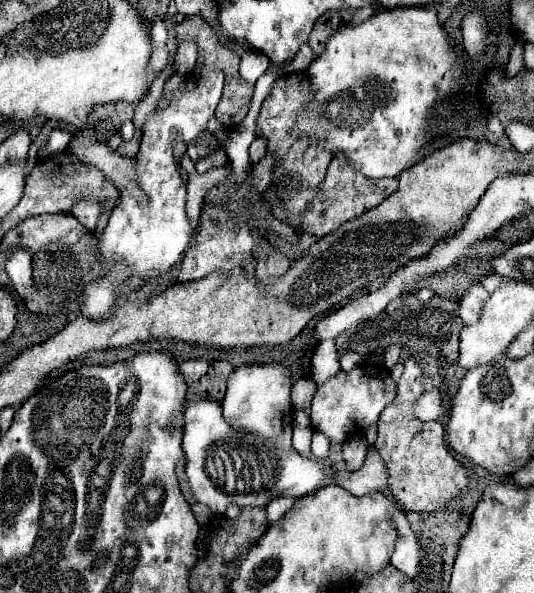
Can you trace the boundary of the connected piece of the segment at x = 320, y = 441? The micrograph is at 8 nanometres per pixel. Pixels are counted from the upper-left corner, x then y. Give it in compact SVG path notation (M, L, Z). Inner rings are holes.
M314 433L312 437L312 455L316 459L326 459L328 457L328 447L330 447L330 441L322 435L322 433Z

